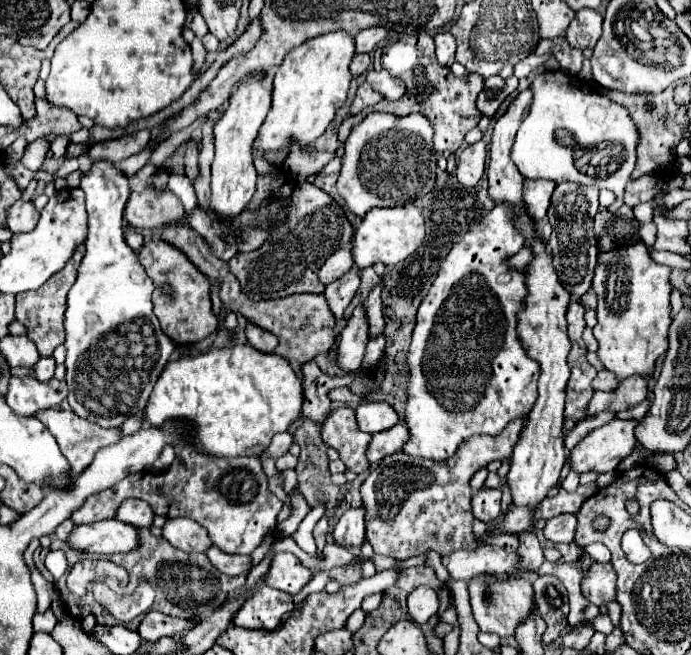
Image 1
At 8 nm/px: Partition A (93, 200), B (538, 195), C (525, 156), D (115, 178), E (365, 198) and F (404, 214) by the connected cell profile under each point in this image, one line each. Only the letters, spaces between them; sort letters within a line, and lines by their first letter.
A D
B
C
E
F

